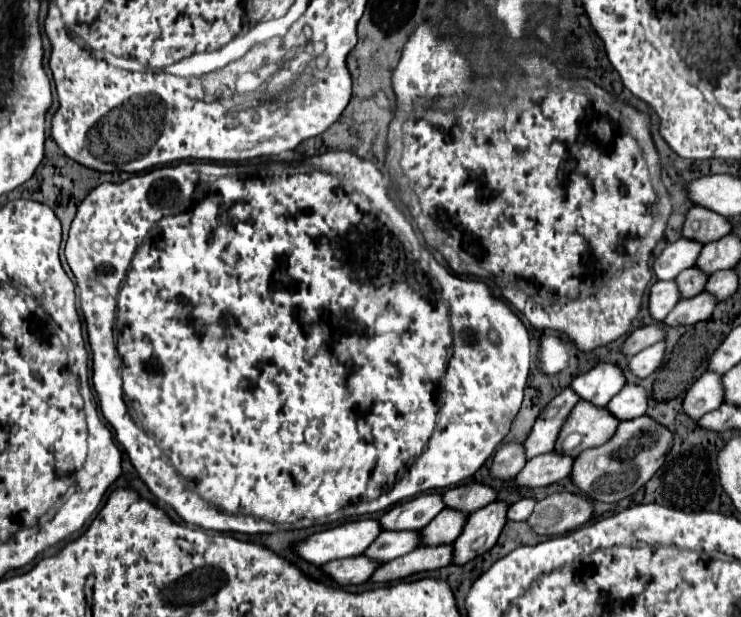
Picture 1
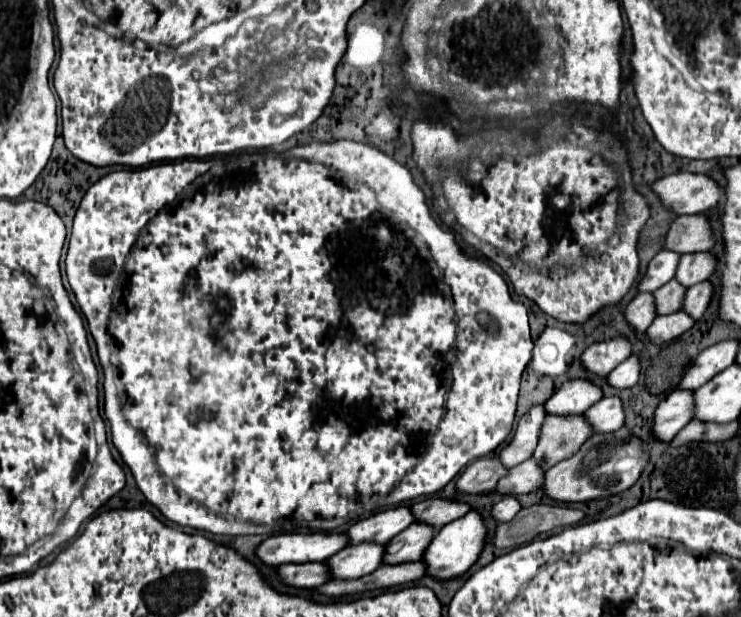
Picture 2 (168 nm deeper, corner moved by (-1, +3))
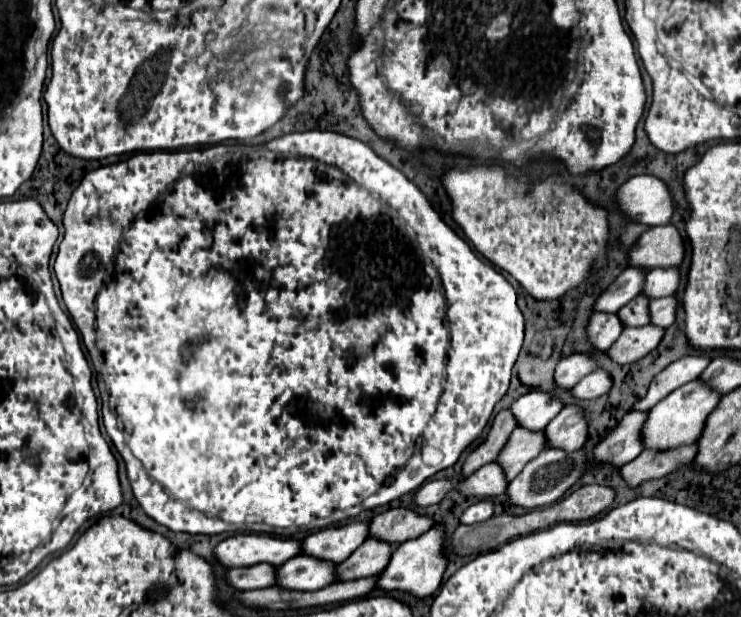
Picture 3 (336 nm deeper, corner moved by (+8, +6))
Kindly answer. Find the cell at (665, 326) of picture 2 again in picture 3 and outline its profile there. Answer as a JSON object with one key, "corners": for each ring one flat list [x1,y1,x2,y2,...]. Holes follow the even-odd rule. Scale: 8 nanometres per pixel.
{"corners":[[646,324,642,328,624,328,620,338,606,354,616,364,630,364,652,352,660,344,662,336,664,330,652,324]]}

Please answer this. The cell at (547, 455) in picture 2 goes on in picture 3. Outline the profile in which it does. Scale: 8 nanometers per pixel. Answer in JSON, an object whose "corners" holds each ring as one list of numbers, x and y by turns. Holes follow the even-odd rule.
{"corners":[[516,428,508,438,508,444,504,444,504,452,500,452,494,462,504,468,506,480,510,482,522,472,524,464,536,458,542,450,546,450,546,440,542,432,528,432,524,428]]}

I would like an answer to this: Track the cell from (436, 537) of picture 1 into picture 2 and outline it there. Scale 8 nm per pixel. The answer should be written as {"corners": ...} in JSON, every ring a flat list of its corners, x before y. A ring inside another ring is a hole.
{"corners":[[413,523,405,531,401,531,397,537,393,537,387,543,387,553,383,563,405,563,405,561,417,561,423,557,425,547,433,541,433,527,429,523]]}

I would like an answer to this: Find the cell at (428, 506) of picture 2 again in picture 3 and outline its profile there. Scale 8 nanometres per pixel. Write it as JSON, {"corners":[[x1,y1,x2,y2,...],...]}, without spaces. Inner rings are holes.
{"corners":[[392,508,370,520,368,538,384,540,392,546,398,546,406,540,414,540,432,528,432,520,418,516,408,508]]}

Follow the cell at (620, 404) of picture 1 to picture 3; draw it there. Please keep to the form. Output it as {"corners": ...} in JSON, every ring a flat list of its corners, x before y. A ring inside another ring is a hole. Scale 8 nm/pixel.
{"corners":[[566,406,562,412,544,428,546,446,560,448,564,452,580,450,588,438,588,426,584,412,578,406]]}

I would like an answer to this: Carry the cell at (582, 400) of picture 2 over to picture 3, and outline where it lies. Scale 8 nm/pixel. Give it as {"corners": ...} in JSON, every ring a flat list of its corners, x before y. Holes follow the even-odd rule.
{"corners":[[546,392,524,394,510,406,516,424,532,432,544,430,560,410,562,410,562,402]]}

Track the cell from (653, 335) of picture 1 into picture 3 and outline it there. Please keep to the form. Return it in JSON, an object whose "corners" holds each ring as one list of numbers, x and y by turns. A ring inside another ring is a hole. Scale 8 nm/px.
{"corners":[[572,354,568,358,562,358,554,372,554,384,558,388,570,390,578,380,590,374,594,366,596,366,596,360,588,354]]}

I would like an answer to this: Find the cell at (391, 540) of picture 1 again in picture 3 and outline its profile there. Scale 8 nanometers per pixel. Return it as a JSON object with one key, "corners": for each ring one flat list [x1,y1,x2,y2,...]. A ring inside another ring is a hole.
{"corners":[[294,556,294,560,276,566,276,584,284,590,312,592,334,582,336,564,312,556]]}

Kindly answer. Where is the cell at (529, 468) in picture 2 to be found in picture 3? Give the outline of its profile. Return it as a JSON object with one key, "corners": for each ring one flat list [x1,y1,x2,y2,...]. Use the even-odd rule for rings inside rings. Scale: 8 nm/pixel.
{"corners":[[484,464,484,468,478,468,474,474,470,474,468,478,464,478,460,482,458,492,462,496,474,496,478,500,484,498,492,498,492,496,500,496,506,490,506,478,504,472,498,464]]}

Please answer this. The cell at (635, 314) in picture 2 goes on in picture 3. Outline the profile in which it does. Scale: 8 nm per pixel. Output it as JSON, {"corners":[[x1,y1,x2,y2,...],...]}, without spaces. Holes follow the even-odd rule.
{"corners":[[592,314,586,324,586,338,594,352,606,352,622,332,622,322,616,314]]}

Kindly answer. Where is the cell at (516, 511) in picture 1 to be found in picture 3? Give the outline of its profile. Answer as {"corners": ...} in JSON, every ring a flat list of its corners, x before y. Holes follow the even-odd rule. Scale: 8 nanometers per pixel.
{"corners":[[480,500,476,504,472,504,462,516,460,516,460,522,462,524,476,524,476,522,484,522,492,516,492,502,488,500]]}

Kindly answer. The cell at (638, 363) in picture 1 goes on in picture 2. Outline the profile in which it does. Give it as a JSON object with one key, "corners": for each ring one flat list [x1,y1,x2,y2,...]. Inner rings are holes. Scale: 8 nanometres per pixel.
{"corners":[[631,355,607,375,607,381,617,389,625,389,637,385,639,375,641,375,641,359,637,359,637,355]]}

